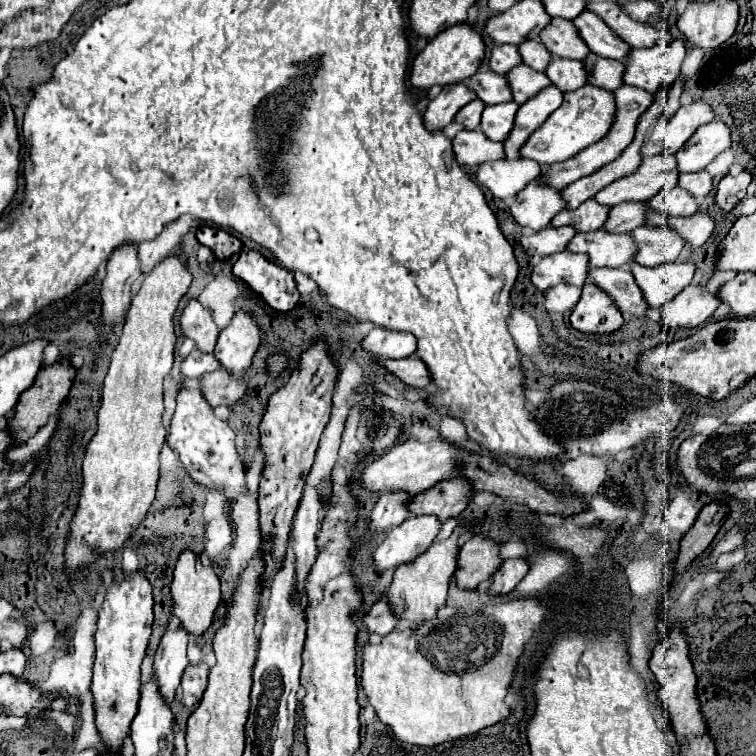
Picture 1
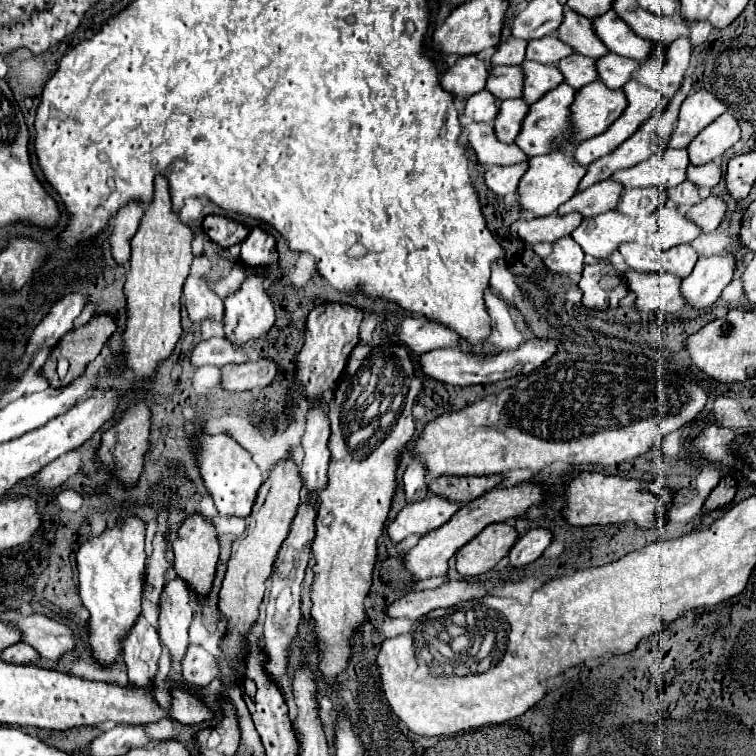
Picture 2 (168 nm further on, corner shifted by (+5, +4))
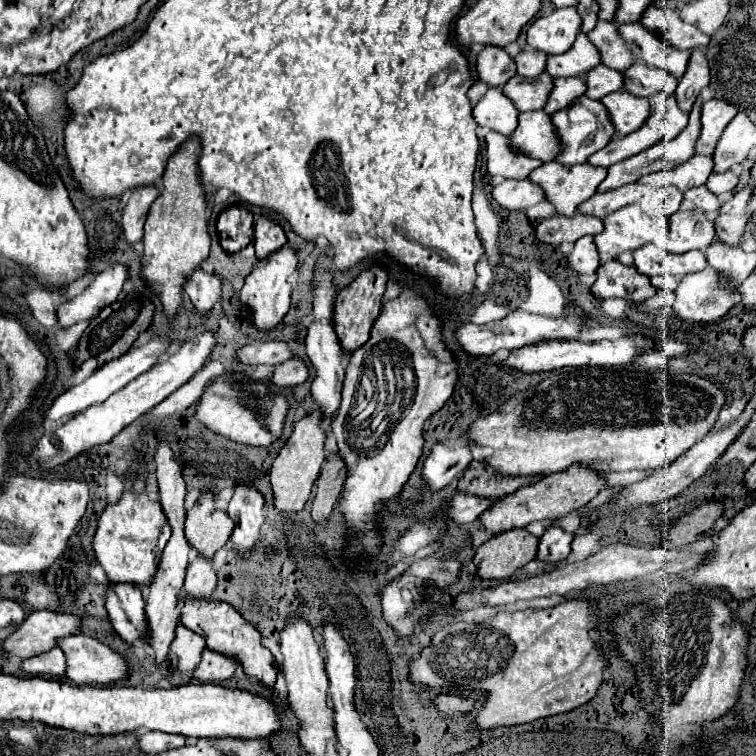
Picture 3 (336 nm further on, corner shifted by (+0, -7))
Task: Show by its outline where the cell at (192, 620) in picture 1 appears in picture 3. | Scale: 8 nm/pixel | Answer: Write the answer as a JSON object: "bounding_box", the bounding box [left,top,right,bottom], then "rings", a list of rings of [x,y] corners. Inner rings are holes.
{"bounding_box":[185,493,233,559],"rings":[[[205,493],[187,511],[185,537],[199,555],[213,559],[213,555],[227,543],[233,531],[233,523],[225,511],[217,511],[213,495]]]}

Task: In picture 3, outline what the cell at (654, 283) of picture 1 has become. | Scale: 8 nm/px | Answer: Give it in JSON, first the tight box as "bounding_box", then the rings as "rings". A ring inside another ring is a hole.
{"bounding_box":[633,245,707,275],"rings":[[[643,245],[633,251],[635,269],[641,275],[689,275],[703,271],[707,267],[705,255],[701,251],[687,251],[681,255],[671,255],[655,249],[653,245]]]}

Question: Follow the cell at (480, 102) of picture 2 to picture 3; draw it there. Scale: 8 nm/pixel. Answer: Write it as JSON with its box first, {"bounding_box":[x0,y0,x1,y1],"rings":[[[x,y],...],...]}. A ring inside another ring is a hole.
{"bounding_box":[473,89,519,135],"rings":[[[489,89],[483,99],[473,107],[473,117],[479,127],[489,127],[501,135],[511,135],[517,127],[519,111],[501,93],[501,89]]]}

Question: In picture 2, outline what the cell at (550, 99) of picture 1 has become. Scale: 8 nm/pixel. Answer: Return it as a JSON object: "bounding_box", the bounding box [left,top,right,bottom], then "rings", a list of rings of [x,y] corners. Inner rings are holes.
{"bounding_box":[516,84,576,156],"rings":[[[560,84],[554,90],[550,90],[546,96],[542,96],[538,102],[534,102],[530,106],[530,112],[524,118],[522,130],[516,138],[516,144],[530,156],[538,156],[538,154],[550,154],[560,146],[566,146],[570,136],[572,136],[572,124],[568,124],[570,120],[570,104],[574,102],[576,90],[570,88],[568,84]]]}

